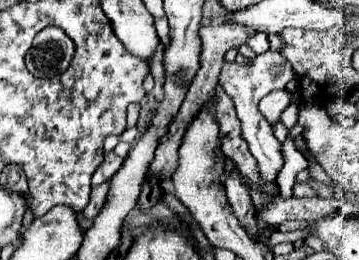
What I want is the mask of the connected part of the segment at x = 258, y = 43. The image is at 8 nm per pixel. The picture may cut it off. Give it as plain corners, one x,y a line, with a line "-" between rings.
258,32
256,36
252,36
252,38
248,40
248,46
250,46
250,48
254,48
254,52
256,52
256,54
262,54
262,52
266,52
266,50
268,50
270,42
268,42
268,36
266,36
266,34

